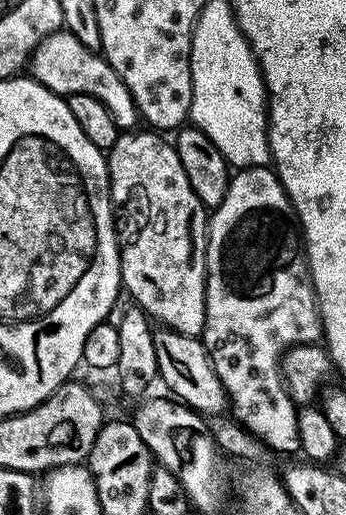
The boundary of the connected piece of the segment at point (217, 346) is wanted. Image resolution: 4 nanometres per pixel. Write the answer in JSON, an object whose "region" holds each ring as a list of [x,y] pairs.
{"region":[[[268,166],[264,167],[242,167],[229,180],[227,197],[217,207],[212,208],[207,219],[207,242],[205,245],[205,327],[199,336],[205,349],[209,353],[209,360],[213,362],[215,373],[225,390],[228,406],[233,407],[232,418],[241,424],[246,431],[256,436],[262,443],[269,447],[270,452],[294,451],[300,452],[299,425],[297,424],[298,404],[293,402],[285,390],[285,381],[281,377],[281,356],[289,347],[297,347],[300,343],[317,343],[322,338],[321,313],[317,310],[317,295],[313,291],[313,283],[309,280],[309,265],[305,262],[305,248],[303,236],[299,230],[297,215],[288,197],[285,196],[283,185],[277,180],[276,171]]]}

